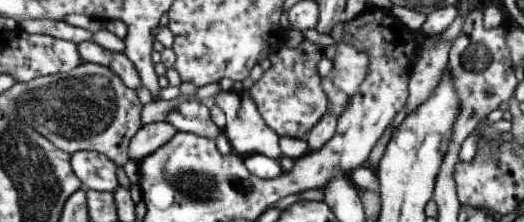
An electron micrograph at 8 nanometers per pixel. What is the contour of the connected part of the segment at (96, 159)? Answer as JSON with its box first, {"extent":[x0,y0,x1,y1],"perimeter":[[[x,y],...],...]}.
{"extent":[69,151,120,192],"perimeter":[[[79,151],[70,154],[69,165],[83,188],[98,192],[112,192],[117,189],[116,168],[120,166],[104,154]]]}

